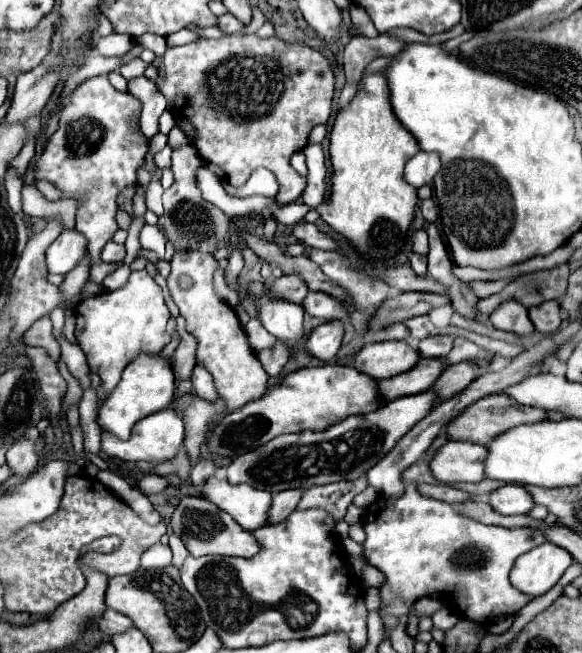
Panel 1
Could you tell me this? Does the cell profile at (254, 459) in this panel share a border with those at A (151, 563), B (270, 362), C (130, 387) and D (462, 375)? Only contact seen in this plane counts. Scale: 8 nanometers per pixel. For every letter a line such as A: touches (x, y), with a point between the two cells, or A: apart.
A: apart
B: apart
C: apart
D: touches (435, 394)

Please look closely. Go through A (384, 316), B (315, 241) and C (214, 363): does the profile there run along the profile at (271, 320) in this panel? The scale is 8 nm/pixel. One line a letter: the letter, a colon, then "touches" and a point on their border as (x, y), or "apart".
A: apart
B: apart
C: apart

